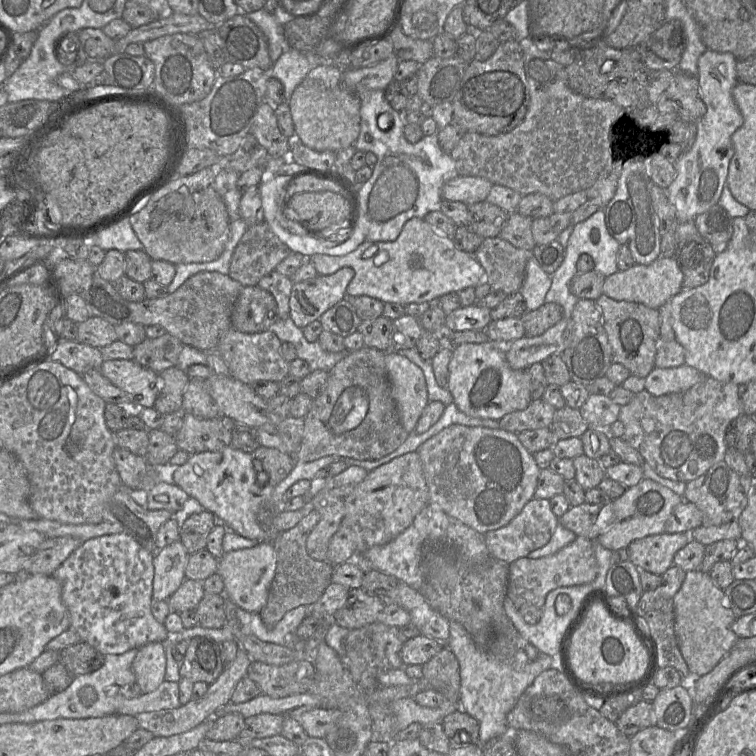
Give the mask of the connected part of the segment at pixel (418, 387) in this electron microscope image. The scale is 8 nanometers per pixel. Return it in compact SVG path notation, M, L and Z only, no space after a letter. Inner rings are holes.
M394 351L385 354L385 364L399 420L410 435L429 403L425 376L420 367Z

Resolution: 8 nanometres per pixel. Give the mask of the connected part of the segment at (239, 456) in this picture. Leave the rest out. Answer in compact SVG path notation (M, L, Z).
M228 445L219 451L192 454L183 465L170 468L169 477L174 484L195 499L204 510L213 513L218 523L224 524L240 536L259 542L273 542L279 535L280 532L274 527L274 519L277 515L272 501L274 487L258 484L251 453Z

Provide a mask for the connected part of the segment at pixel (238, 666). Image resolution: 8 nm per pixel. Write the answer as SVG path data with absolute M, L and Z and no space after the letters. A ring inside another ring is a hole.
M244 650L238 652L231 664L226 666L220 676L209 685L206 693L197 700L191 700L185 705L174 709L146 712L136 715L140 729L151 732L155 737L167 737L191 730L211 717L219 708L230 702L236 684L247 675L247 669L252 662Z

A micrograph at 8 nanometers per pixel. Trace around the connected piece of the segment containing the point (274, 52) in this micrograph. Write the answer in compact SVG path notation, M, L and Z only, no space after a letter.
M264 8L246 14L264 33L269 46L269 54L272 63L286 51L286 42L284 38L284 28L282 22L272 13Z

